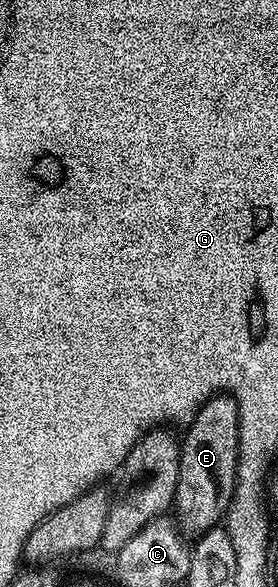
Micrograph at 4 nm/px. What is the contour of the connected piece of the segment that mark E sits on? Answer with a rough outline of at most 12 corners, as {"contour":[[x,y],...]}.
{"contour":[[214,394],[180,442],[173,513],[197,537],[236,489],[238,404]]}

